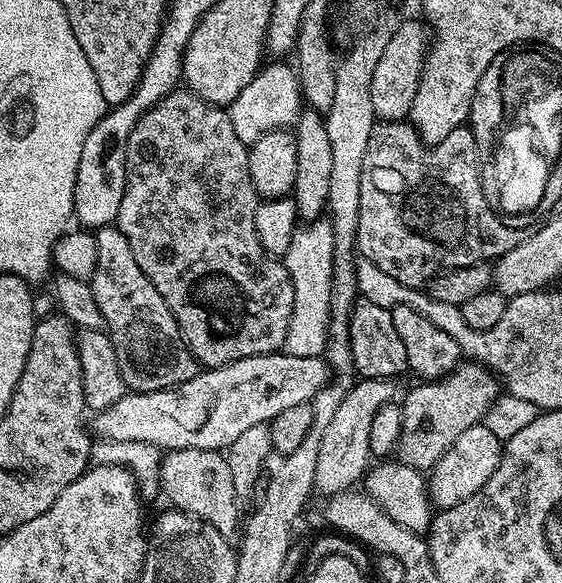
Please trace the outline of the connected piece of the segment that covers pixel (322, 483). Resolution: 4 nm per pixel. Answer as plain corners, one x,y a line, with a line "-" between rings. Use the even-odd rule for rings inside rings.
360,378
347,396
337,405
333,418
325,433
321,433
321,449
317,449
317,473
315,474
315,491
323,497
336,495
356,486
355,483
366,476
373,463
369,449
369,429
373,426
373,416
381,405
392,402
396,398
396,384
389,379

